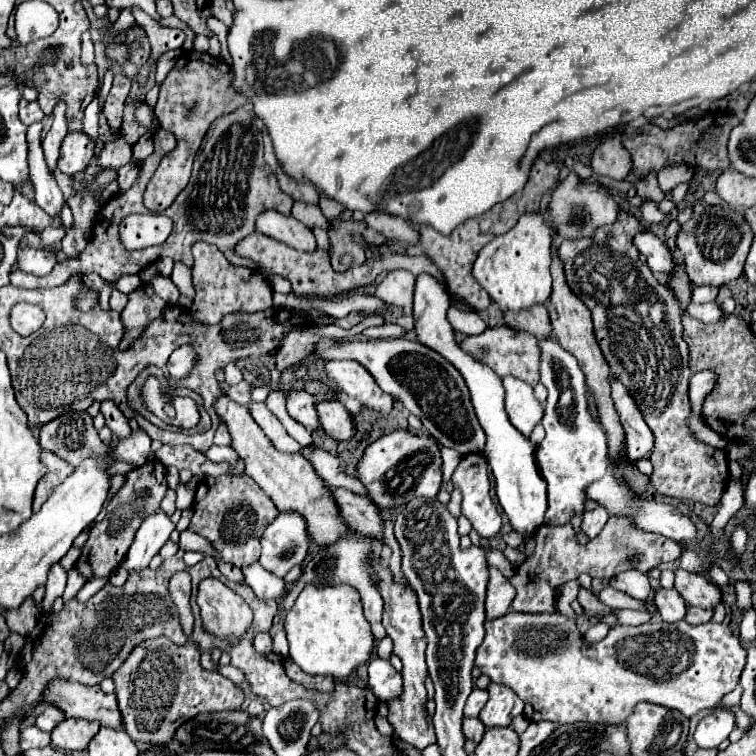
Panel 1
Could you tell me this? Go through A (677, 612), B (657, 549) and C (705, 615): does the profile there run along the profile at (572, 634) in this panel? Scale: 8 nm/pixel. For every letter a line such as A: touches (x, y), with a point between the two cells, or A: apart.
A: touches (667, 621)
B: touches (533, 612)
C: touches (696, 624)

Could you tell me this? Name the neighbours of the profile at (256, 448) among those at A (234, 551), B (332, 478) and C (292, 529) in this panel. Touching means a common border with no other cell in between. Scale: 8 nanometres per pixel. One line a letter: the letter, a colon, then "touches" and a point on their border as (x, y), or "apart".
A: touches (263, 490)
B: touches (324, 481)
C: touches (304, 521)

